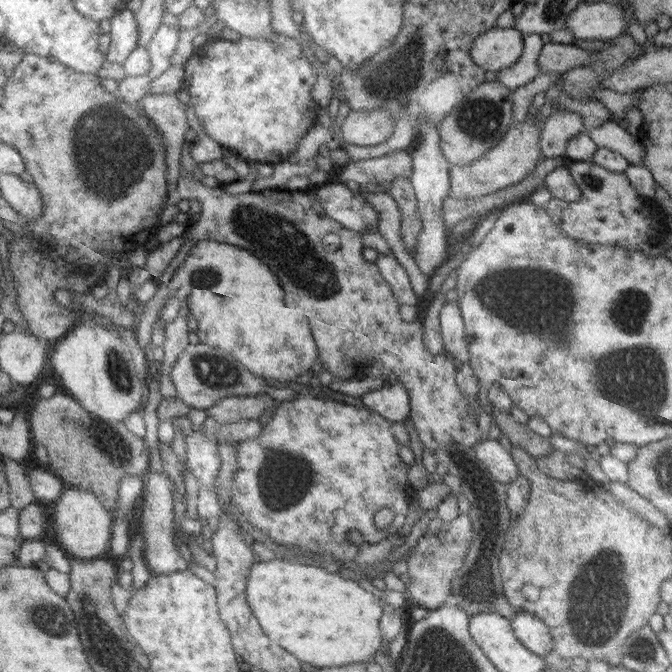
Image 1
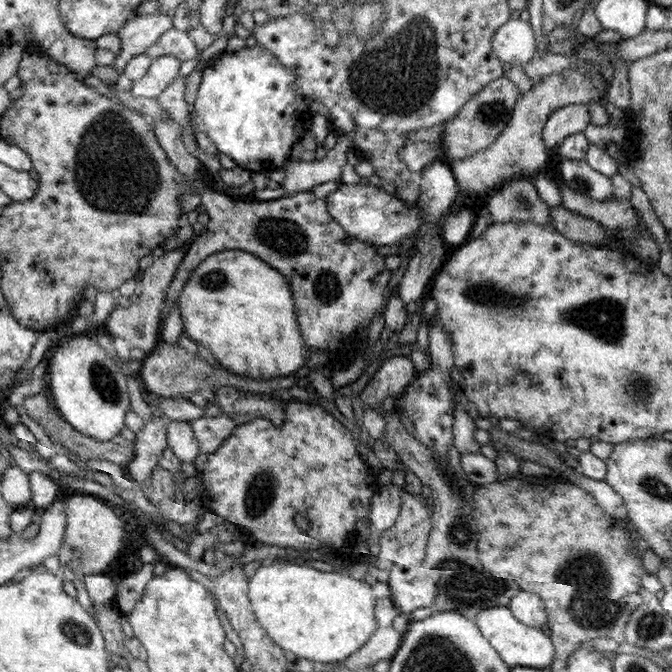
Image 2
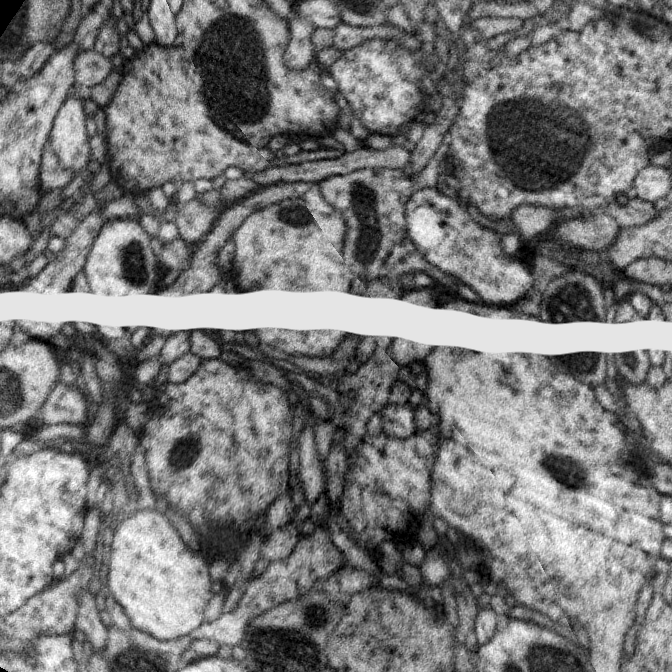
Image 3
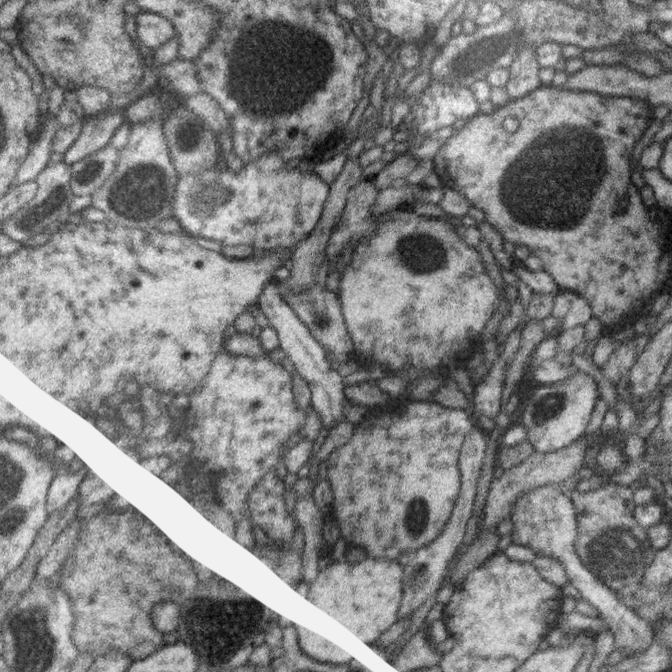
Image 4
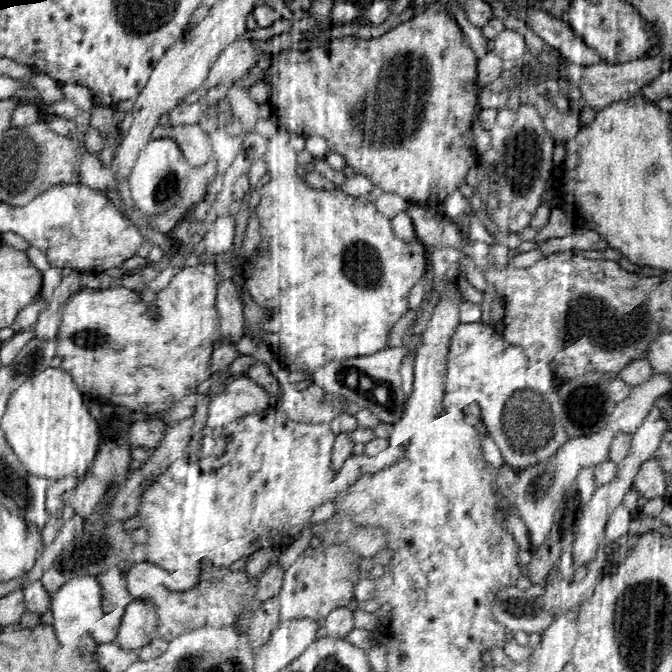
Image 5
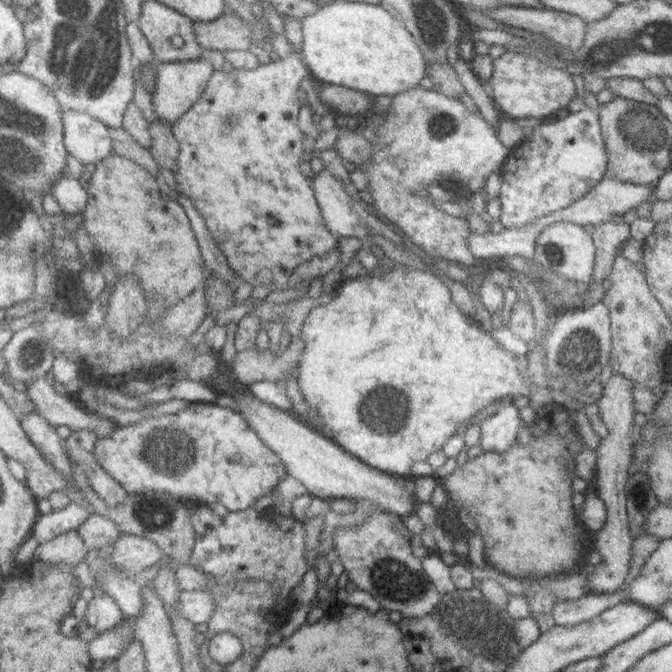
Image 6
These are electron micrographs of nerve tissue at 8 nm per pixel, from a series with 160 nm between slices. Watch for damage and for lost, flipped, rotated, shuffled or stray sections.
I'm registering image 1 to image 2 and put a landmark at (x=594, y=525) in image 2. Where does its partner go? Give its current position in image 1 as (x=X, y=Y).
(x=608, y=539)

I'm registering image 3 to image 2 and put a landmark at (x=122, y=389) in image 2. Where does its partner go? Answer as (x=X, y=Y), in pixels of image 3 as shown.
(x=149, y=261)

